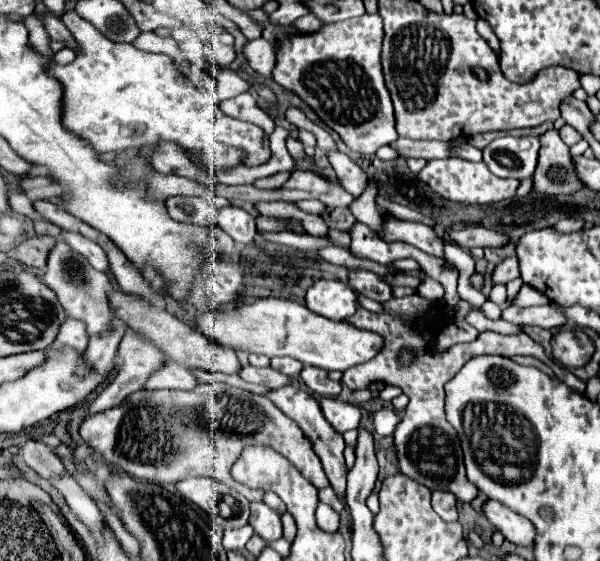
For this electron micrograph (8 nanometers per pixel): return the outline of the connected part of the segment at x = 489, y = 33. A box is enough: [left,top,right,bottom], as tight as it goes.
[476,18,500,56]

